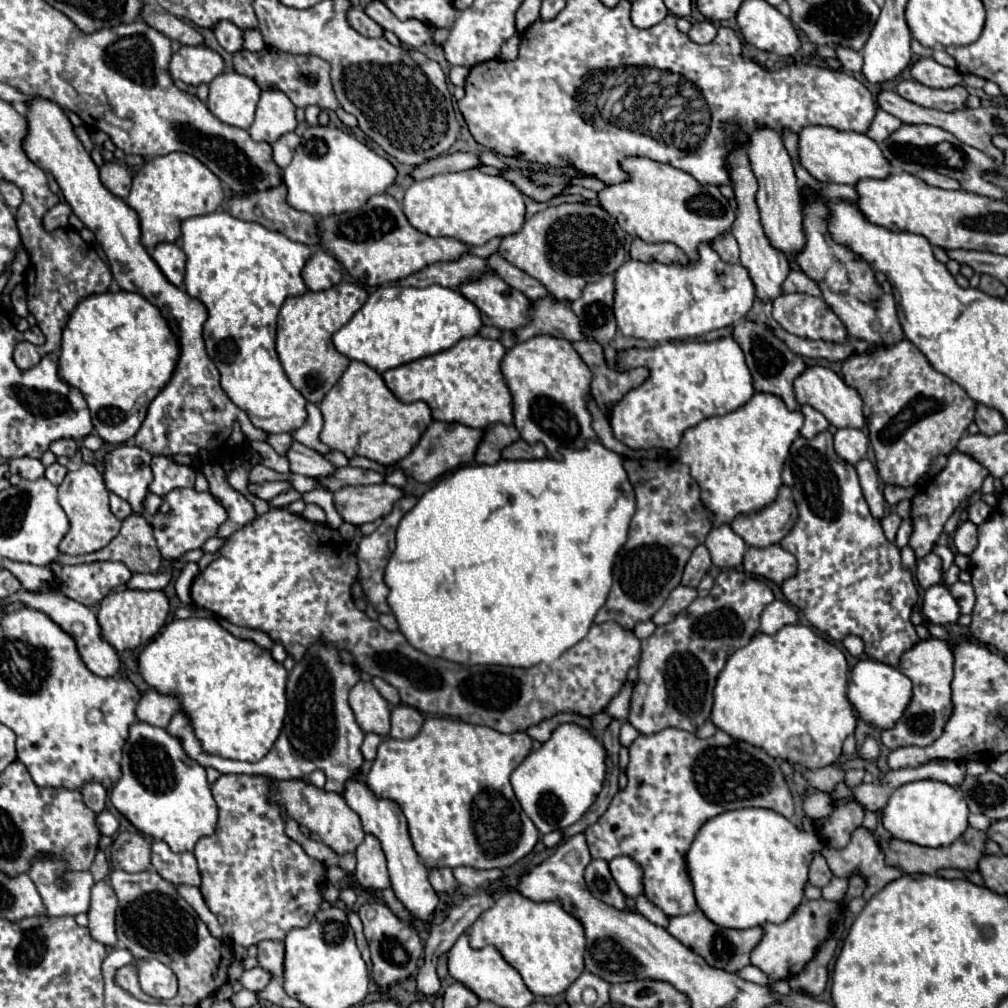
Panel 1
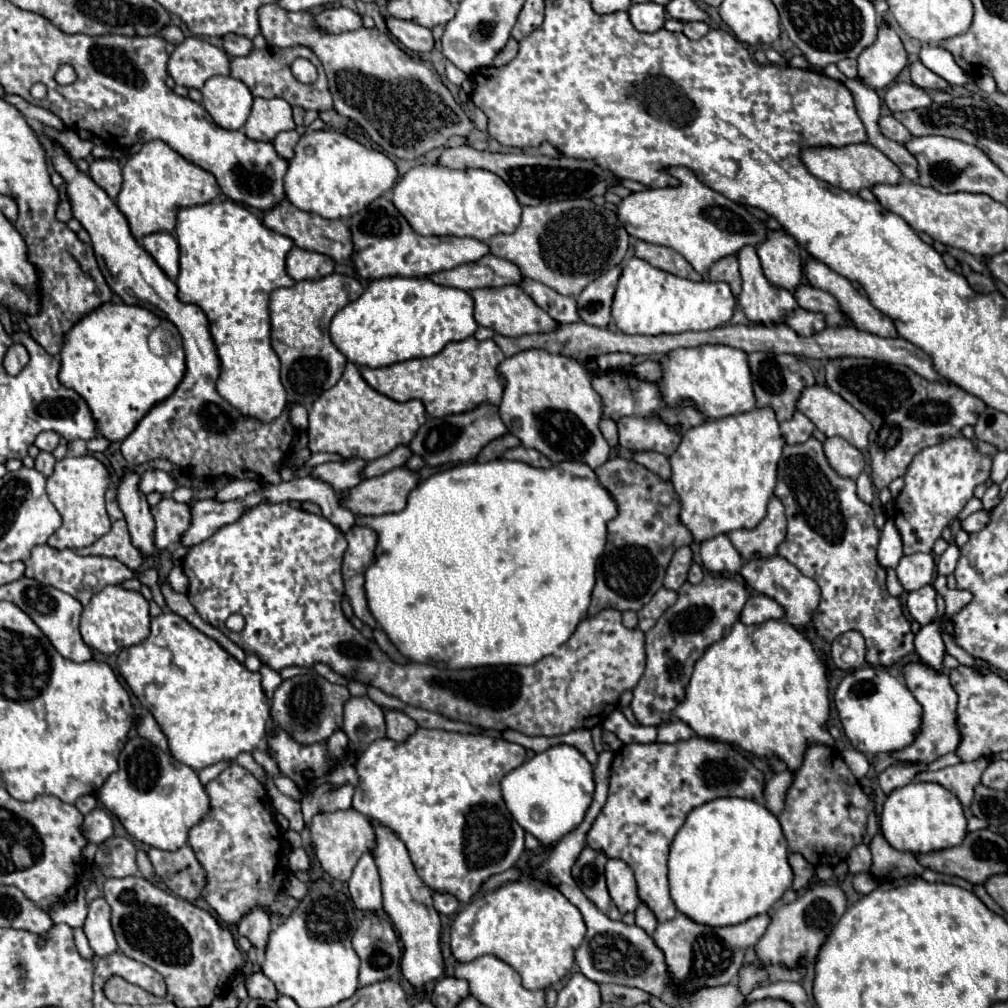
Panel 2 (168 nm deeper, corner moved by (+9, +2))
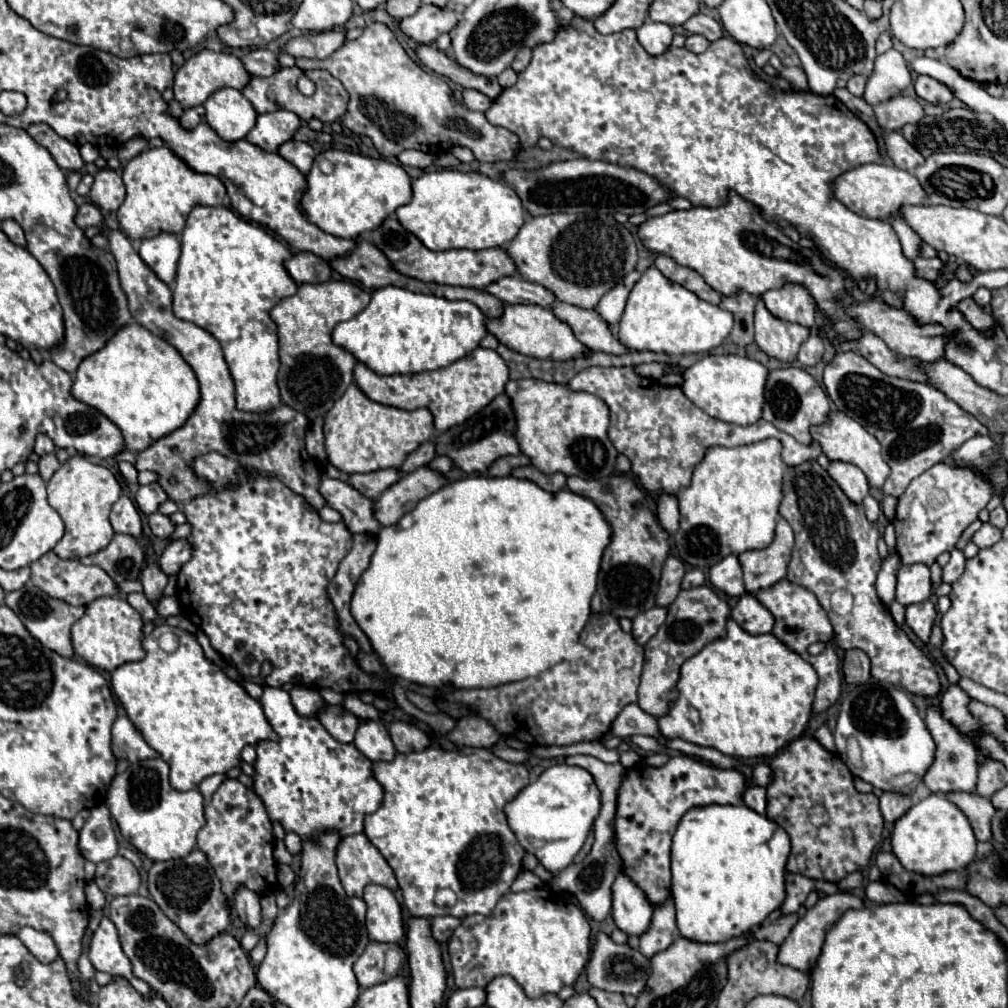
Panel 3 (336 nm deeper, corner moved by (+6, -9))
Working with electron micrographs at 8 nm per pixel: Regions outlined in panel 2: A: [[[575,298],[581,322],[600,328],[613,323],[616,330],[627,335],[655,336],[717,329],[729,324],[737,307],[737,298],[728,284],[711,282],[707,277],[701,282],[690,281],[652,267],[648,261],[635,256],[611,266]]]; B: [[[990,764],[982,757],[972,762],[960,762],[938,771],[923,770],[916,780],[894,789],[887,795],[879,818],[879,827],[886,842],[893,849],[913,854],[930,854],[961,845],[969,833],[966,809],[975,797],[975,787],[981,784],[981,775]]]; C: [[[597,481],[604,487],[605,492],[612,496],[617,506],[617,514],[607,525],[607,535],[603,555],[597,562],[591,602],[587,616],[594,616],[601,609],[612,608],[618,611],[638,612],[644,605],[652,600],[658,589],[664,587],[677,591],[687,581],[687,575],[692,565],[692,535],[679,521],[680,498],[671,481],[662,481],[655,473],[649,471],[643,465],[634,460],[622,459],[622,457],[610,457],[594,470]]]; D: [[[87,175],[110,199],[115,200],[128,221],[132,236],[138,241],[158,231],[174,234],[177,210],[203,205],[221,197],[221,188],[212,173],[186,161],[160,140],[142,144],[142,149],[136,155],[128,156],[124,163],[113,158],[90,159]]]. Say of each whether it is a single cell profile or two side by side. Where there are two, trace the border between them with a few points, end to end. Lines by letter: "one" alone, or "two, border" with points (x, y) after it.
A: two, border (623, 263), (610, 308), (610, 319), (612, 322)
B: two, border (916, 780), (941, 784), (955, 796), (965, 809)
C: two, border (689, 546), (680, 546), (673, 553), (665, 568), (662, 579), (663, 586)
D: two, border (122, 163), (120, 166), (122, 176), (121, 187), (114, 197), (115, 199)

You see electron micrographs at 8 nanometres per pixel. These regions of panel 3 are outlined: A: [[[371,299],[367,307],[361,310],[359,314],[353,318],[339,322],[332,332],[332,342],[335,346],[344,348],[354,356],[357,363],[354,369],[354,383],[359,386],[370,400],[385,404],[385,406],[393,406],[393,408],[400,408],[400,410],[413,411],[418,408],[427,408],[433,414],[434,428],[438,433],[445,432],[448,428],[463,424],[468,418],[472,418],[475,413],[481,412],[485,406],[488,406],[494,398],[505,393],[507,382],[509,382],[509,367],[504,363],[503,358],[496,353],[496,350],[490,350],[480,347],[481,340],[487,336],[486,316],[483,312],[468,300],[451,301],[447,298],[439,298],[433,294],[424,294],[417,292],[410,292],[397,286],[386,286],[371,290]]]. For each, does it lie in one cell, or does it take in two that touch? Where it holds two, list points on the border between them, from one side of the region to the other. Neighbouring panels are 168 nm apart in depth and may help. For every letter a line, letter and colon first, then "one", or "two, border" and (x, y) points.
A: two, border (479, 347), (443, 367), (408, 374), (381, 375), (364, 363), (357, 363)

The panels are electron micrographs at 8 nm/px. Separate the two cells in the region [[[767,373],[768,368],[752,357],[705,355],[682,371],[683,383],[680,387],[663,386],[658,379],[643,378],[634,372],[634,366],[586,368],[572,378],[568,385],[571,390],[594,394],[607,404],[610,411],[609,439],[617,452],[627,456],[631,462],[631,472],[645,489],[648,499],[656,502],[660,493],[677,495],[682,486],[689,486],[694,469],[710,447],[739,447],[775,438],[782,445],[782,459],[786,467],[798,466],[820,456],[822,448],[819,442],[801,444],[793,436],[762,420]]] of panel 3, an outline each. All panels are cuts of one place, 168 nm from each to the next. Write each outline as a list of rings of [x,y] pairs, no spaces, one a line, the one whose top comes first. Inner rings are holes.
[[[705,355],[682,371],[680,387],[683,394],[709,416],[722,422],[747,426],[762,419],[767,373],[768,368],[752,357]]]
[[[593,366],[579,372],[568,382],[571,390],[589,392],[603,400],[610,411],[609,439],[618,453],[627,456],[631,462],[631,472],[645,489],[648,499],[656,502],[660,493],[677,495],[682,486],[689,486],[693,471],[697,464],[703,460],[707,448],[714,446],[739,447],[758,442],[766,438],[775,438],[782,445],[782,459],[786,467],[798,466],[808,460],[818,458],[822,453],[819,442],[809,444],[797,442],[793,436],[775,428],[766,420],[758,420],[755,424],[739,426],[722,422],[709,416],[707,412],[695,406],[678,386],[663,386],[658,379],[643,378],[634,372],[634,366],[600,367]]]

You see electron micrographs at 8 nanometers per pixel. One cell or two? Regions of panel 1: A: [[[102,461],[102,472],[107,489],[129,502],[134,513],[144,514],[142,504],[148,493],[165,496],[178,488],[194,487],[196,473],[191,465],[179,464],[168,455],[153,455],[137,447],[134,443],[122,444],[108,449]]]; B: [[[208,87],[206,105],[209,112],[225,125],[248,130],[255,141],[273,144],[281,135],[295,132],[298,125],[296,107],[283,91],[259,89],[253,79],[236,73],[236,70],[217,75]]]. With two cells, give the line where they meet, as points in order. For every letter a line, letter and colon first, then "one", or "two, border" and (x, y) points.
A: two, border (152, 456), (149, 461), (152, 476), (147, 485), (148, 492)
B: two, border (262, 90), (256, 102), (253, 120), (248, 129)

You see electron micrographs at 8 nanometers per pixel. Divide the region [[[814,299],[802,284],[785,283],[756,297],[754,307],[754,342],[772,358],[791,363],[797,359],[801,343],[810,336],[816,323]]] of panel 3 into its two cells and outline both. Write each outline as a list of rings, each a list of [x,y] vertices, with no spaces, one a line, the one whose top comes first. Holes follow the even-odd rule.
[[[785,283],[780,288],[765,291],[762,297],[768,312],[773,316],[813,329],[817,305],[811,293],[802,284]]]
[[[756,297],[754,307],[754,342],[772,358],[791,363],[797,359],[801,343],[810,336],[811,329],[788,323],[768,312],[763,297]]]

